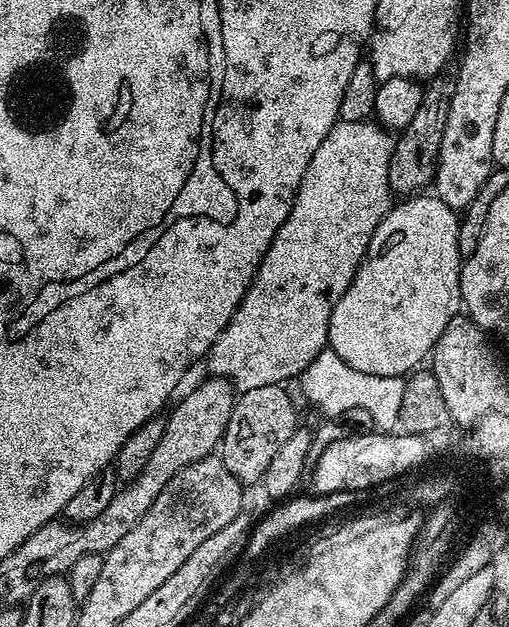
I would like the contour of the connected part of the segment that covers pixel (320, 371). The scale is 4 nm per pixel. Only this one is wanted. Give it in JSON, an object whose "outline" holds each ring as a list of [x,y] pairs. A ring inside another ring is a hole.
{"outline":[[[328,348],[322,349],[305,367],[305,371],[299,374],[297,384],[307,396],[308,406],[320,409],[327,413],[328,418],[339,419],[344,415],[342,413],[351,413],[354,409],[360,409],[363,413],[371,416],[371,421],[376,430],[391,431],[396,428],[399,419],[399,408],[403,398],[403,386],[405,384],[403,377],[382,377],[381,375],[369,375],[349,367],[335,352]]]}

